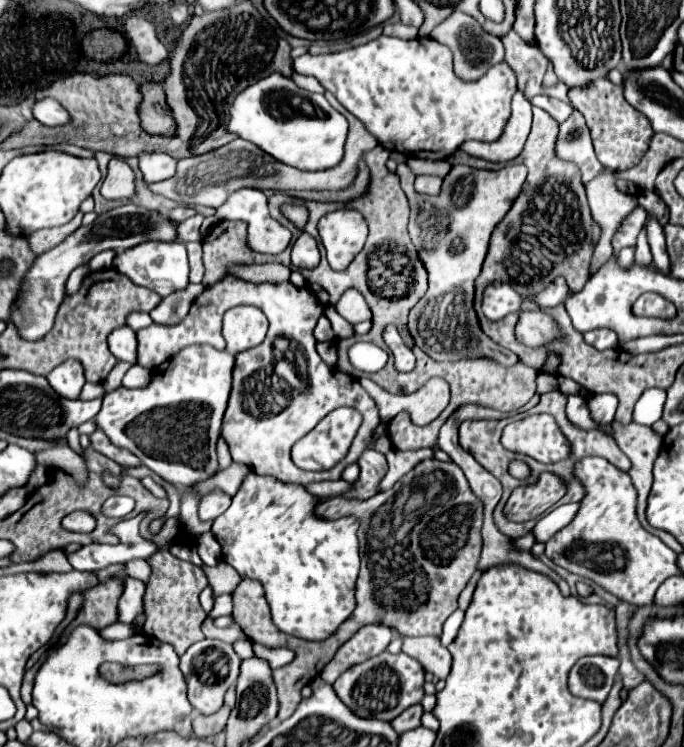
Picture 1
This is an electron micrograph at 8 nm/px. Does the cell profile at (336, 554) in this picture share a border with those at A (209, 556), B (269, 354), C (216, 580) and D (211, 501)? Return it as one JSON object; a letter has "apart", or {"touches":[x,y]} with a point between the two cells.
{"A":{"touches":[218,543]},"B":{"touches":[277,478]},"C":{"touches":[231,565]},"D":{"touches":[226,510]}}

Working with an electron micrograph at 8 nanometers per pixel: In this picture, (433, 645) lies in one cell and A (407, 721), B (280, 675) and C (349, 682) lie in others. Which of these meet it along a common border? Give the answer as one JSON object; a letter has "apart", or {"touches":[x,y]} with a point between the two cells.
{"A":"apart","B":{"touches":[418,636]},"C":{"touches":[414,659]}}

